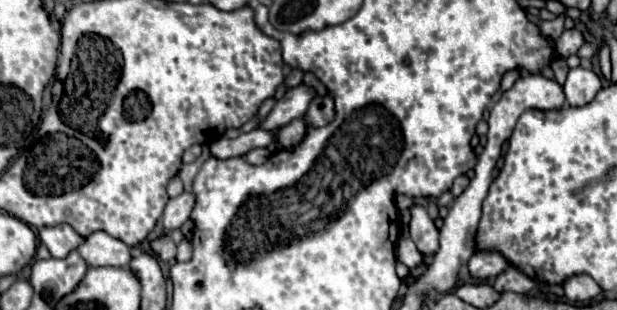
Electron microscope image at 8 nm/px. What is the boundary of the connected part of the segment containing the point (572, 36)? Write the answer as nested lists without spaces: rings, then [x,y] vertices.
[[[570,29],[570,31],[564,31],[560,35],[558,41],[554,41],[554,53],[560,57],[560,59],[568,59],[570,55],[574,55],[580,45],[584,43],[584,37],[578,29]]]

